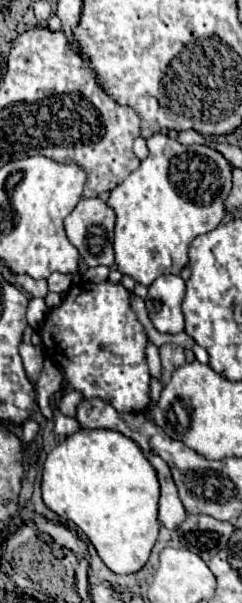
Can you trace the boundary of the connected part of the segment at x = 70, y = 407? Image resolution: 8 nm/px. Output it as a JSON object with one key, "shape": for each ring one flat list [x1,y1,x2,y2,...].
{"shape":[[76,390,74,392,70,392,70,394,66,394,64,396,64,400,60,402,60,406,62,406,62,412,66,414,66,416,76,416,76,406,80,404,80,400,82,400,82,394,78,394]]}

